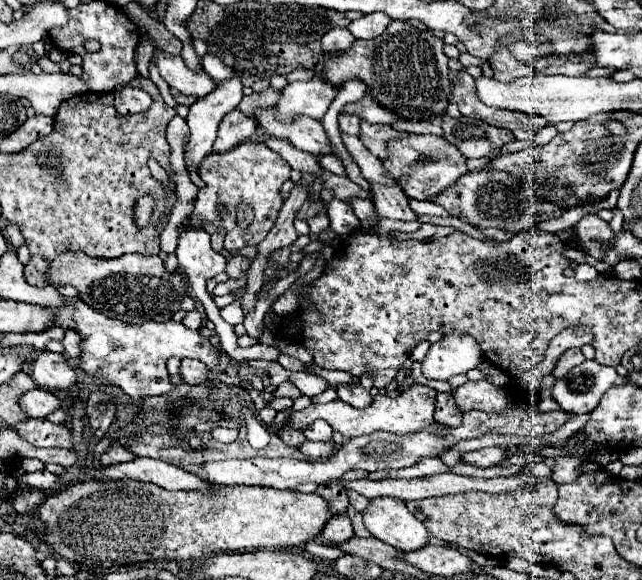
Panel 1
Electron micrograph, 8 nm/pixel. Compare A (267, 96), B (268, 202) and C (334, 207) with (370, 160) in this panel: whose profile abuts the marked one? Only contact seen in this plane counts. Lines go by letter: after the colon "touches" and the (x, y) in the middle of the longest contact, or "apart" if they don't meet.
A: apart
B: apart
C: apart

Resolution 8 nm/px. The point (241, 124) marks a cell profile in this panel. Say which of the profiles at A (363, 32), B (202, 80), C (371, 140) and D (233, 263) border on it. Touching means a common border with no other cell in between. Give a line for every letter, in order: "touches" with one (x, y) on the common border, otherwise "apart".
A: apart
B: apart
C: apart
D: apart

